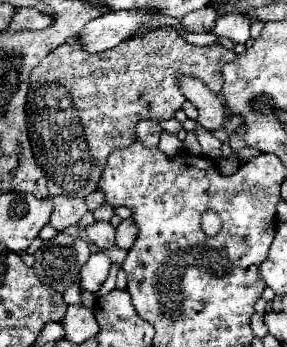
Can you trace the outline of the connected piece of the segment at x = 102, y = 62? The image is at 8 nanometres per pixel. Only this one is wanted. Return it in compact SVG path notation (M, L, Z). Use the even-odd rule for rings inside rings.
M171 26L131 36L129 40L123 40L117 48L97 54L85 52L85 46L81 46L81 38L67 40L65 44L55 48L33 68L31 92L27 96L29 100L25 108L33 154L47 176L51 196L61 194L85 198L87 194L95 192L103 166L107 164L107 156L113 150L125 148L135 142L135 124L139 118L169 120L181 108L181 104L185 102L185 96L177 84L177 78L181 74L199 78L209 86L211 92L219 94L223 88L221 66L231 62L233 58L235 52L223 48L221 42L209 46L195 46L181 38L181 34Z

